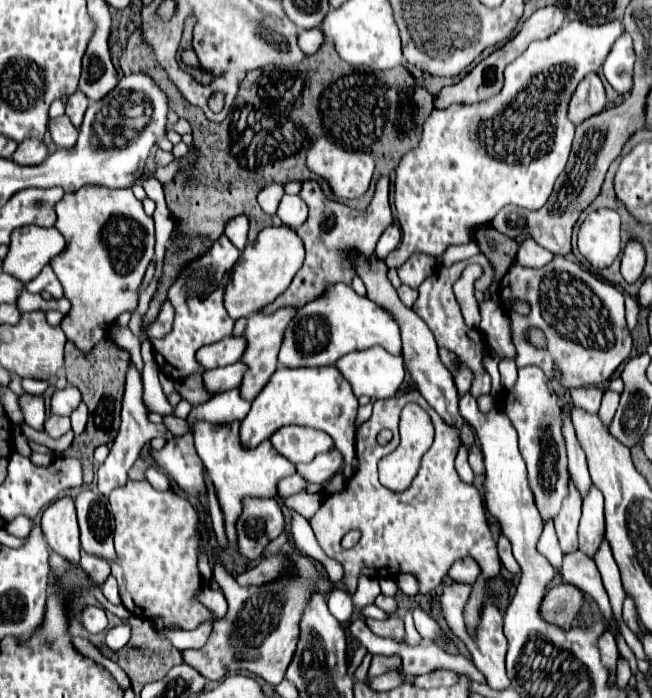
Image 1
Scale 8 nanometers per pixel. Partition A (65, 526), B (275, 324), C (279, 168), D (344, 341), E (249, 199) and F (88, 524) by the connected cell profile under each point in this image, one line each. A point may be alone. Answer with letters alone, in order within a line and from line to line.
A
B
C E
D
F

